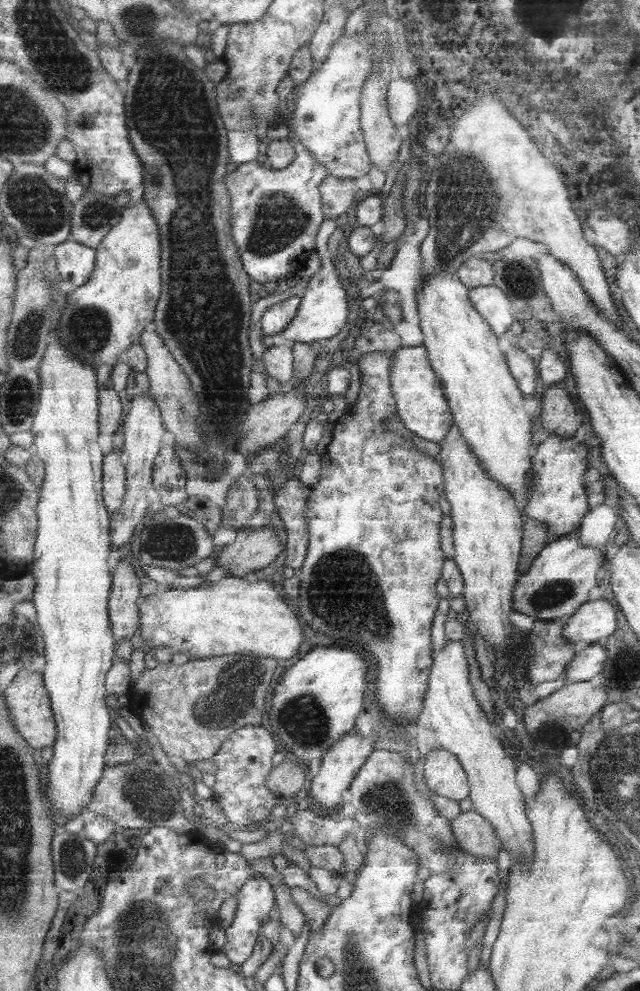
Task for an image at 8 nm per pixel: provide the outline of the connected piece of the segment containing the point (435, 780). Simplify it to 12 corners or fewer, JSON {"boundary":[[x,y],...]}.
{"boundary":[[456,754],[425,759],[432,791],[458,803],[471,795],[469,774]]}

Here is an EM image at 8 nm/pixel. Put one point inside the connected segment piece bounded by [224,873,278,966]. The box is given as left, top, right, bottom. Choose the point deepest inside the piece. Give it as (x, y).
(258, 899)

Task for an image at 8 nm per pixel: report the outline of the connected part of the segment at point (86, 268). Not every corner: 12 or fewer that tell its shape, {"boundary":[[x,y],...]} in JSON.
{"boundary":[[70,240],[57,245],[54,262],[62,290],[89,284],[97,249]]}

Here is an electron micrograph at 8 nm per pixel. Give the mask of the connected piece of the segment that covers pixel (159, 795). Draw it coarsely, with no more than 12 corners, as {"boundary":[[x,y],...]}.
{"boundary":[[144,754],[107,768],[90,815],[195,832],[181,790]]}

